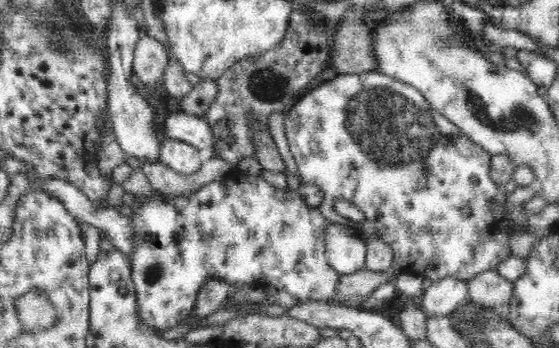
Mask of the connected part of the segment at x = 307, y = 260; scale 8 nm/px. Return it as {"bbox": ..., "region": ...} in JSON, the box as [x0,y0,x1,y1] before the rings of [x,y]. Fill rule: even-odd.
{"bbox":[129,174,341,330],"region":[[[231,174],[230,176],[211,181],[189,194],[162,194],[153,189],[152,195],[136,197],[136,205],[133,208],[133,214],[129,217],[132,222],[132,229],[136,234],[136,247],[130,254],[132,267],[132,282],[134,282],[137,292],[137,301],[140,318],[142,322],[154,326],[158,330],[168,330],[176,327],[178,323],[192,317],[194,307],[197,307],[197,298],[202,287],[205,287],[208,280],[220,280],[229,283],[229,285],[249,285],[253,288],[265,288],[271,286],[277,290],[288,292],[298,302],[330,302],[336,297],[336,287],[341,277],[328,264],[325,257],[326,239],[325,232],[327,228],[327,219],[322,215],[319,207],[308,206],[298,190],[289,187],[278,189],[265,181],[262,177],[252,177],[244,174]]]}

